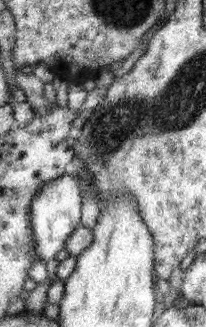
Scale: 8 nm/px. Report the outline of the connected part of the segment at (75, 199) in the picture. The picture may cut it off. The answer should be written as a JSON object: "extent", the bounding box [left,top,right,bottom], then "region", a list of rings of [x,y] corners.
{"extent":[30,172,82,262],"region":[[[74,172],[63,175],[57,180],[47,183],[36,196],[30,208],[30,228],[33,229],[35,254],[38,260],[46,262],[54,259],[58,252],[64,250],[72,234],[81,225],[82,181]]]}

